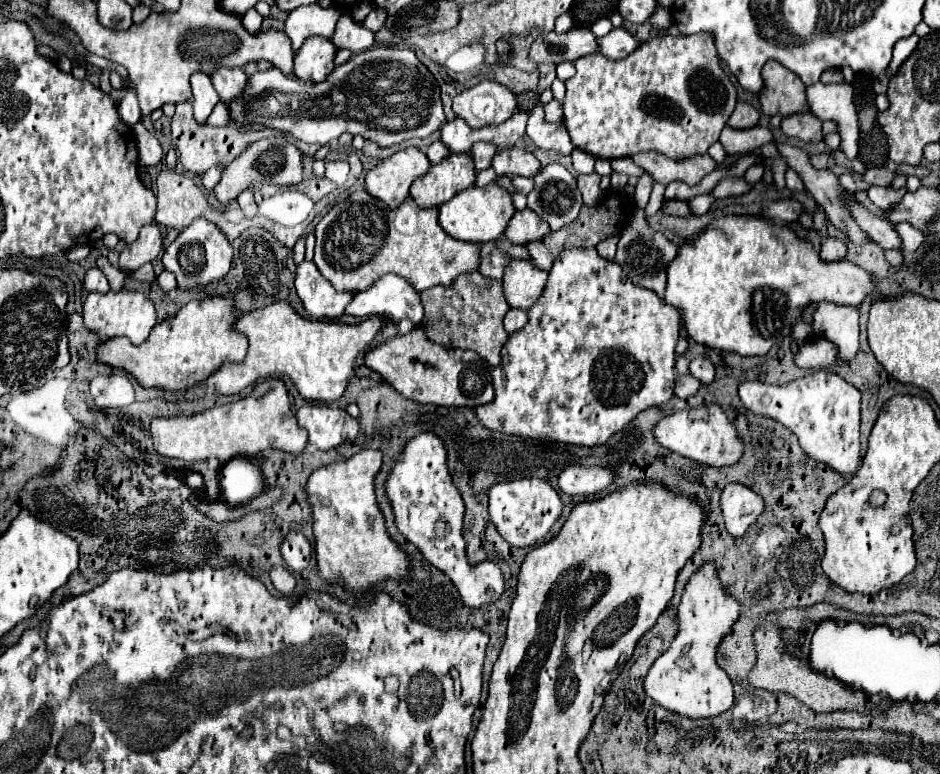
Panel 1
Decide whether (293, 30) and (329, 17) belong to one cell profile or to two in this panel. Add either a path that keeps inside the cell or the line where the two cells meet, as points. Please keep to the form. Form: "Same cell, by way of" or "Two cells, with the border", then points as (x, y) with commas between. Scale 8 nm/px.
Same cell, by way of (308, 20)

